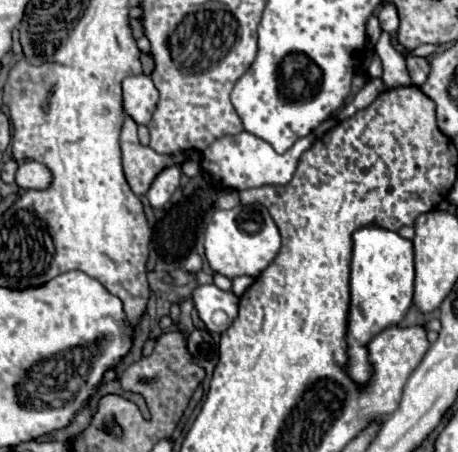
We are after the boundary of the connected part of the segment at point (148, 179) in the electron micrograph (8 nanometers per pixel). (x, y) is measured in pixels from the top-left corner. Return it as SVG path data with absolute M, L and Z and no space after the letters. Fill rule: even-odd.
M126 116L124 120L120 146L122 146L124 174L136 196L146 194L154 178L164 168L168 168L170 164L180 164L180 156L194 156L194 162L200 162L198 150L188 150L178 154L158 154L150 146L142 146L136 136L136 122L130 116Z

